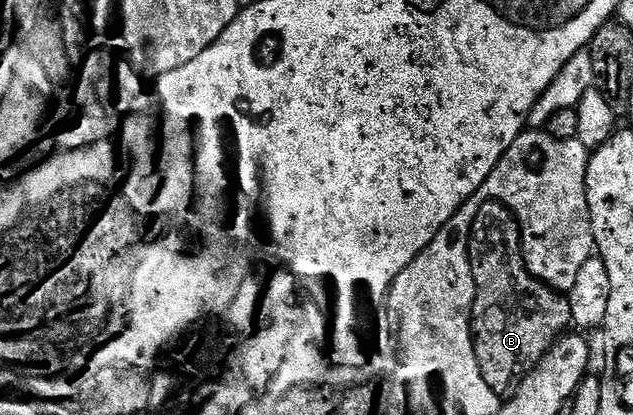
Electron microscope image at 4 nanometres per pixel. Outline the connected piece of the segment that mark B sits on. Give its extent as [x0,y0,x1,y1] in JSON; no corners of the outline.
[471,201,572,399]

